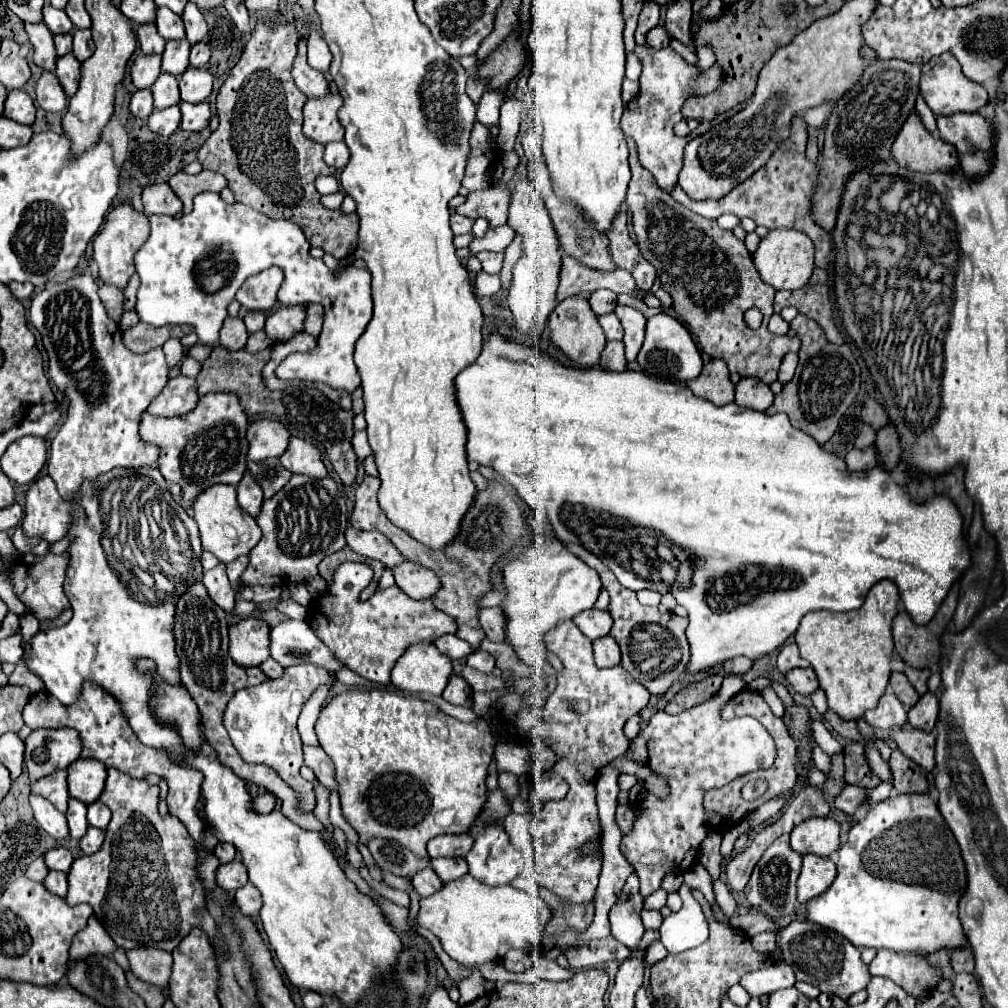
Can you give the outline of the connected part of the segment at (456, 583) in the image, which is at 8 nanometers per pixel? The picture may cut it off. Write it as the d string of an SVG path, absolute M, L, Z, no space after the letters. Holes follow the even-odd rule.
M364 476L362 484L356 488L356 504L354 504L354 512L352 512L352 518L350 518L352 526L358 528L358 530L382 532L400 550L402 556L412 556L414 562L435 571L442 586L430 598L430 602L436 604L436 608L440 608L442 612L450 614L456 620L456 624L458 624L456 636L466 640L472 646L472 652L476 652L480 642L484 640L484 632L482 632L482 628L478 628L476 600L490 590L488 572L490 572L490 568L496 560L500 560L504 554L508 554L512 550L512 546L522 544L526 540L526 528L524 528L522 512L516 504L514 496L506 490L504 484L500 484L496 480L490 482L490 488L486 492L478 492L474 508L470 508L470 512L464 516L458 540L442 552L430 552L430 548L416 544L414 538L406 536L406 532L402 532L400 528L390 524L390 520L378 508L378 500L376 500L378 488L380 488L378 478ZM510 524L512 524L512 534L510 534Z

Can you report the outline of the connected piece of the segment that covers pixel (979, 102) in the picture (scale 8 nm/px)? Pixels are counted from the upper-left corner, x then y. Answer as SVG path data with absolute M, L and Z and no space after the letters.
M948 52L934 56L926 64L922 64L920 92L936 116L952 116L956 112L978 112L990 102L986 88L978 82L968 80L960 70L958 60L954 60L954 56L950 56Z

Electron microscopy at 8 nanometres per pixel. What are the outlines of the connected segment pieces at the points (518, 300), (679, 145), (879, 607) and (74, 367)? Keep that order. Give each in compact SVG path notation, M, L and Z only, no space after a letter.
M520 176L516 180L510 208L508 208L508 226L522 236L522 256L512 268L512 286L508 292L508 306L514 314L516 328L526 336L528 342L536 342L546 326L550 312L556 306L556 290L558 290L558 274L562 268L560 242L550 220L550 214L544 206L544 196L534 188L528 176Z
M648 44L636 46L636 56L642 62L642 76L640 76L640 94L626 104L622 114L622 130L624 134L632 136L638 144L638 160L640 164L652 172L656 182L670 192L676 184L676 172L680 172L682 150L686 146L684 138L678 138L672 128L676 122L682 120L680 108L686 98L686 86L698 78L698 70L684 62L672 48L652 48Z
M892 580L874 584L858 610L850 612L808 612L796 630L800 654L812 664L820 686L826 692L828 706L846 720L856 720L868 708L876 708L890 678L892 618L898 612L898 588Z
M78 274L62 284L54 284L50 288L40 290L32 298L30 322L38 328L44 348L48 352L50 380L70 400L68 418L62 424L56 438L52 440L48 456L48 474L56 482L60 496L64 500L72 498L84 480L92 480L98 474L108 472L116 466L142 468L156 464L158 448L152 448L150 444L144 444L140 440L138 420L140 412L146 410L150 400L154 400L154 396L158 396L158 392L166 386L168 364L164 360L162 348L150 350L146 354L132 354L122 344L122 330L116 322L108 318L98 298L98 282L90 274Z

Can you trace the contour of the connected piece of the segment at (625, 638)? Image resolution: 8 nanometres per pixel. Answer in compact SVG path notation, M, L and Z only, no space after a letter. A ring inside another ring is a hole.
M568 544L570 552L574 552L580 560L584 560L590 568L594 568L600 574L600 580L604 584L604 588L610 594L610 606L608 612L614 620L614 626L610 630L610 636L618 642L620 650L622 650L622 666L636 676L638 682L642 682L652 694L664 694L674 680L680 678L680 674L684 672L690 652L688 652L688 640L686 640L686 624L688 618L682 618L674 612L666 612L660 614L658 608L652 606L642 606L636 600L636 592L630 588L624 588L616 576L586 548L582 548L580 544ZM652 626L658 626L656 630Z

